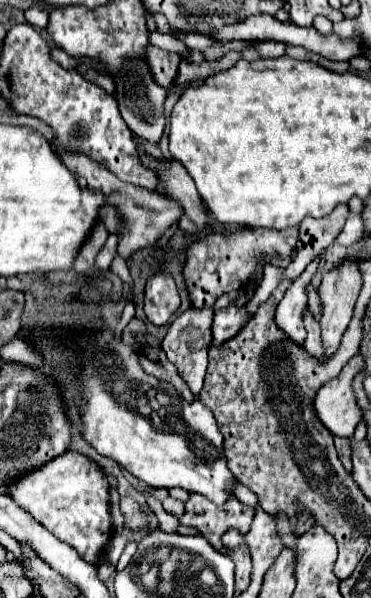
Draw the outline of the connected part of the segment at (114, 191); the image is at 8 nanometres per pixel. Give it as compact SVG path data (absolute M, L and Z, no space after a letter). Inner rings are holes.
M59 149L59 157L61 157L61 161L65 163L65 167L69 171L77 173L79 177L85 177L85 181L87 181L87 185L91 189L99 189L107 197L107 205L101 209L101 217L103 217L103 223L105 223L105 227L107 227L109 233L121 231L119 255L123 259L127 259L137 249L153 245L173 223L179 223L179 219L183 215L181 205L175 203L175 201L171 201L171 199L167 199L163 193L159 193L159 191L147 191L147 189L139 189L135 185L123 183L109 169L105 169L101 163L89 159L87 155L73 153L69 149ZM117 209L121 209L125 213L125 223L117 221L117 217L115 217Z

